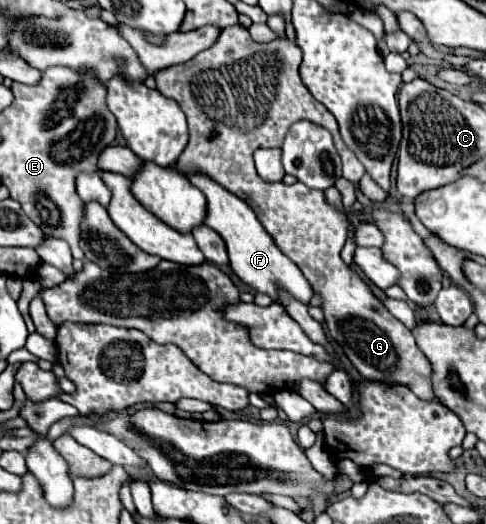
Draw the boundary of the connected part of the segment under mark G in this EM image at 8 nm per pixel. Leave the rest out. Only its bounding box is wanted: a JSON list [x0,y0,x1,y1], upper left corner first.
[155,24,435,400]

